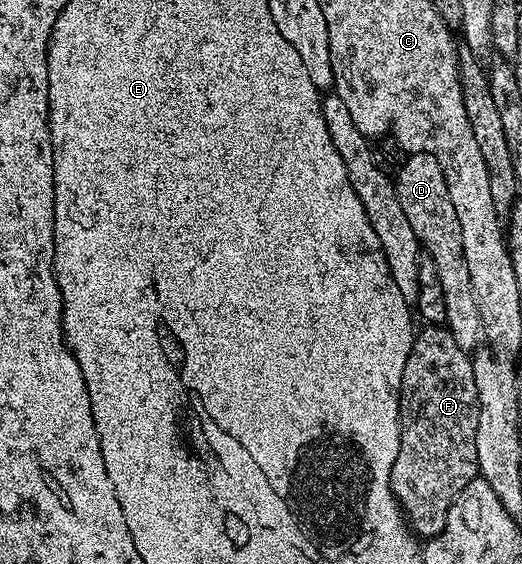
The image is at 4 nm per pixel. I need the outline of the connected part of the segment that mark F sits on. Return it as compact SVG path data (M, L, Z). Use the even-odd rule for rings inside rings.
M424 325L415 332L406 369L402 369L400 386L400 444L398 457L390 473L390 485L413 532L420 537L431 537L442 531L456 494L466 489L468 482L477 478L478 449L478 389L474 385L472 355L463 351L444 325Z

